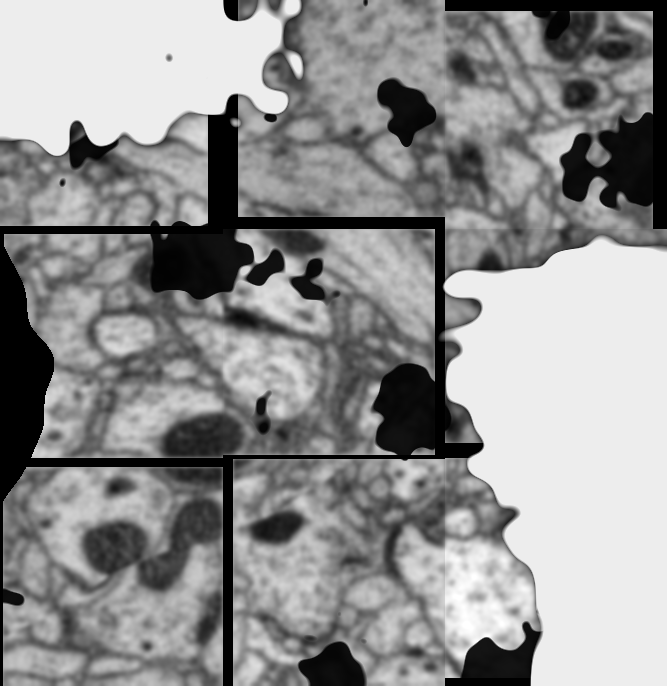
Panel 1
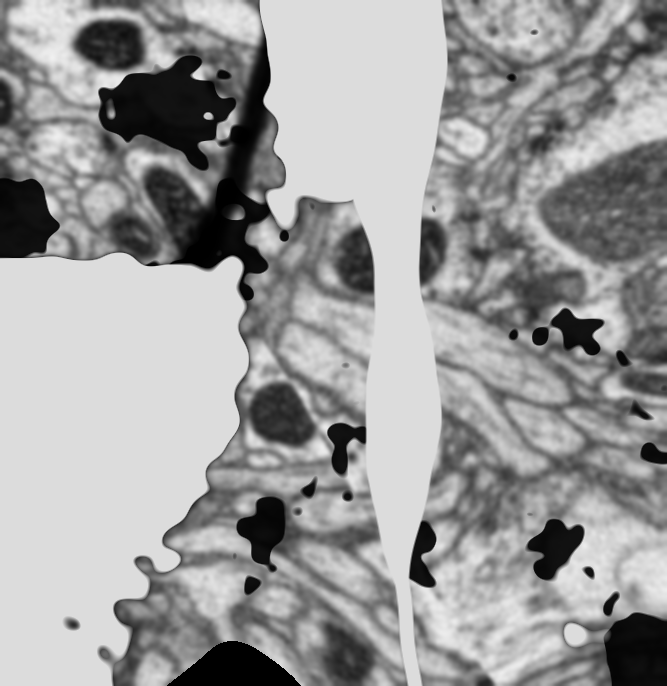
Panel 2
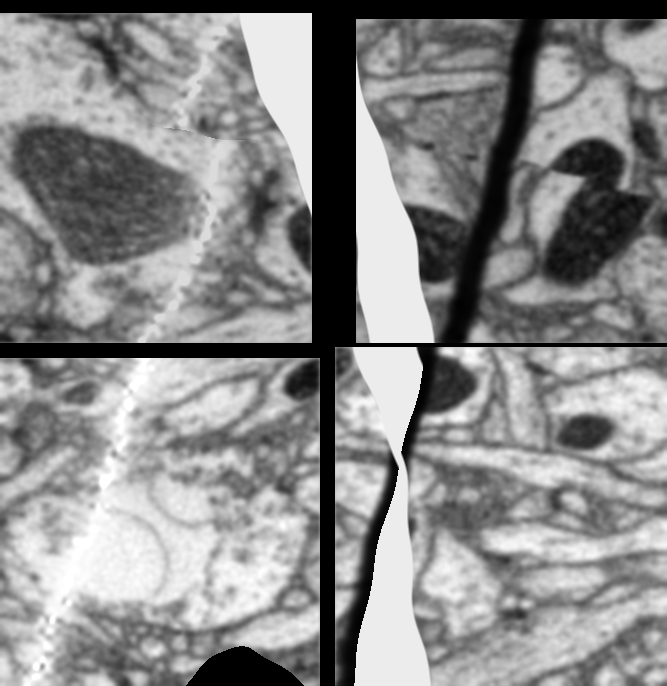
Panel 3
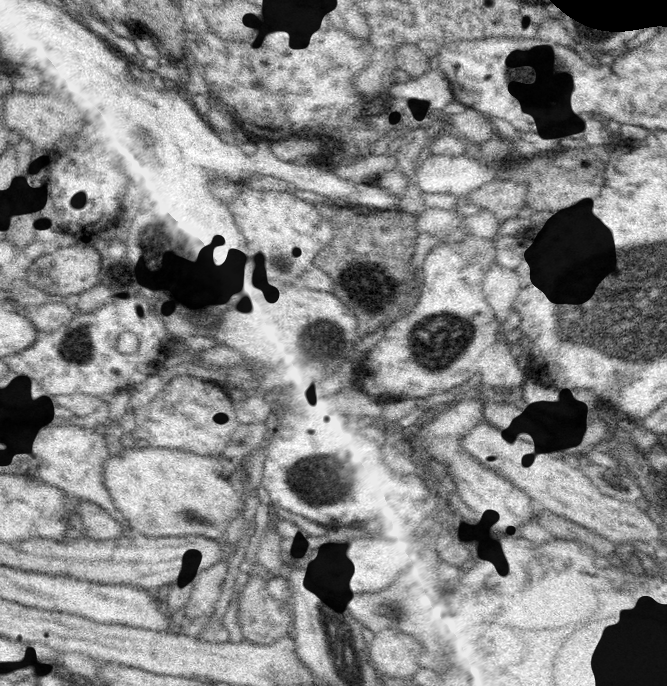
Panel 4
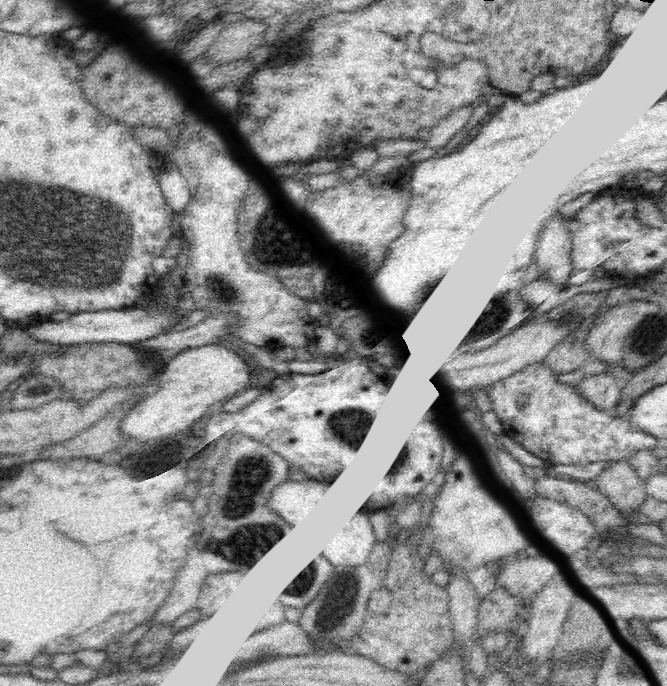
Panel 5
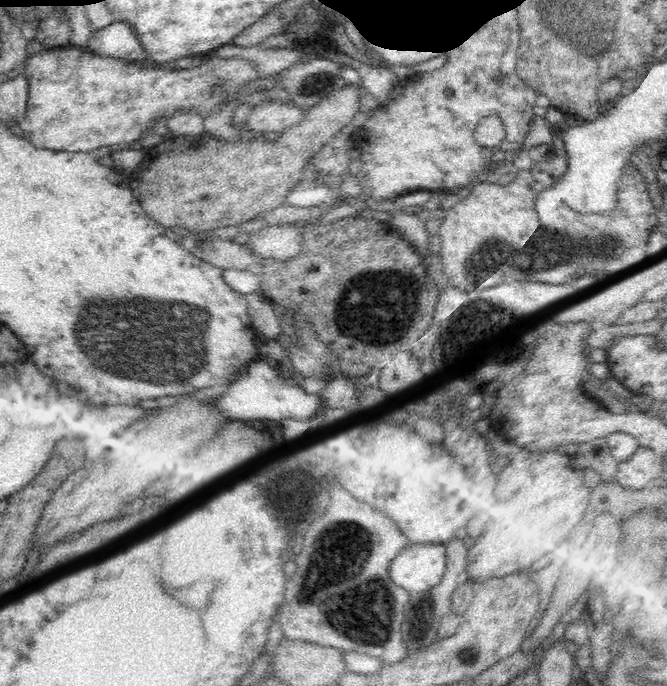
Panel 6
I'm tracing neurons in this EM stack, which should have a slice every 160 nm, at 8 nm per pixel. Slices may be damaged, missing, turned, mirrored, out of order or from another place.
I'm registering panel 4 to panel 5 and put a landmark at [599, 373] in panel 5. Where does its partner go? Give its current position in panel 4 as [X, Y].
[65, 307]

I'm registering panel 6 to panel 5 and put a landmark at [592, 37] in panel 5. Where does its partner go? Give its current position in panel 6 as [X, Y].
[647, 42]

